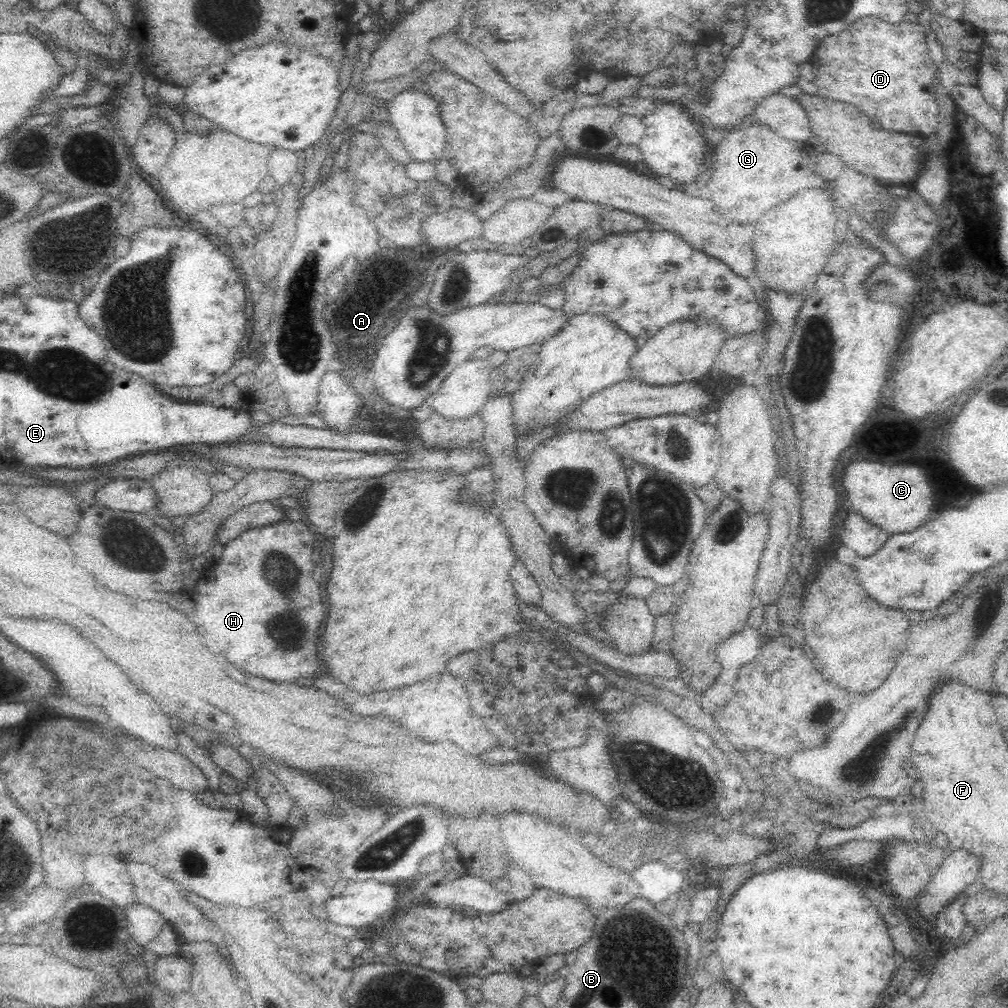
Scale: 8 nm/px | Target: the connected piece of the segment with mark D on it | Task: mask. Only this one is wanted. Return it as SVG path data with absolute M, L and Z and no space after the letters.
M878 17L858 18L844 32L822 40L810 64L814 66L816 82L824 96L858 106L866 116L876 120L880 128L908 134L932 134L936 130L938 104L930 90L939 84L937 64L931 59L926 32L913 18L900 24L886 24Z

